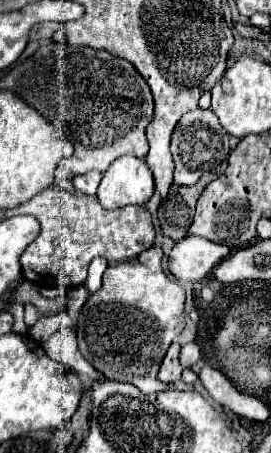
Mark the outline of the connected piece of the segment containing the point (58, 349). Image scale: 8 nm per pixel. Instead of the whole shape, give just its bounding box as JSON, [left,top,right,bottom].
[42,328,106,380]

